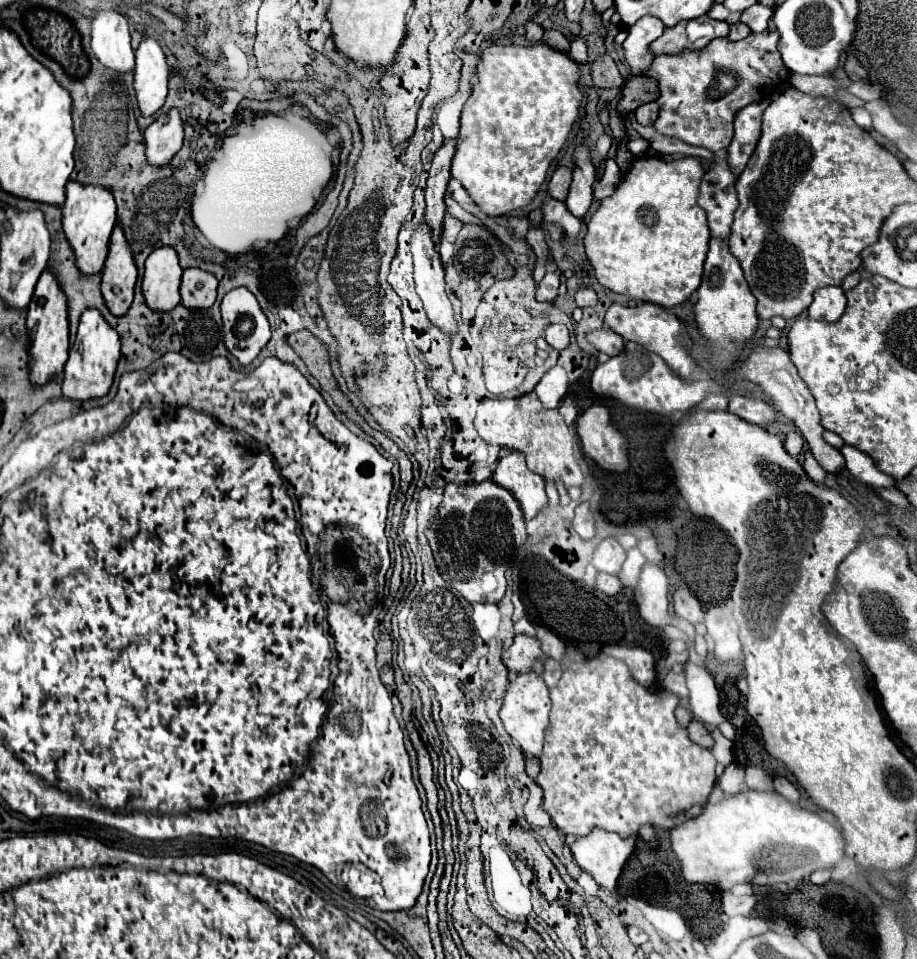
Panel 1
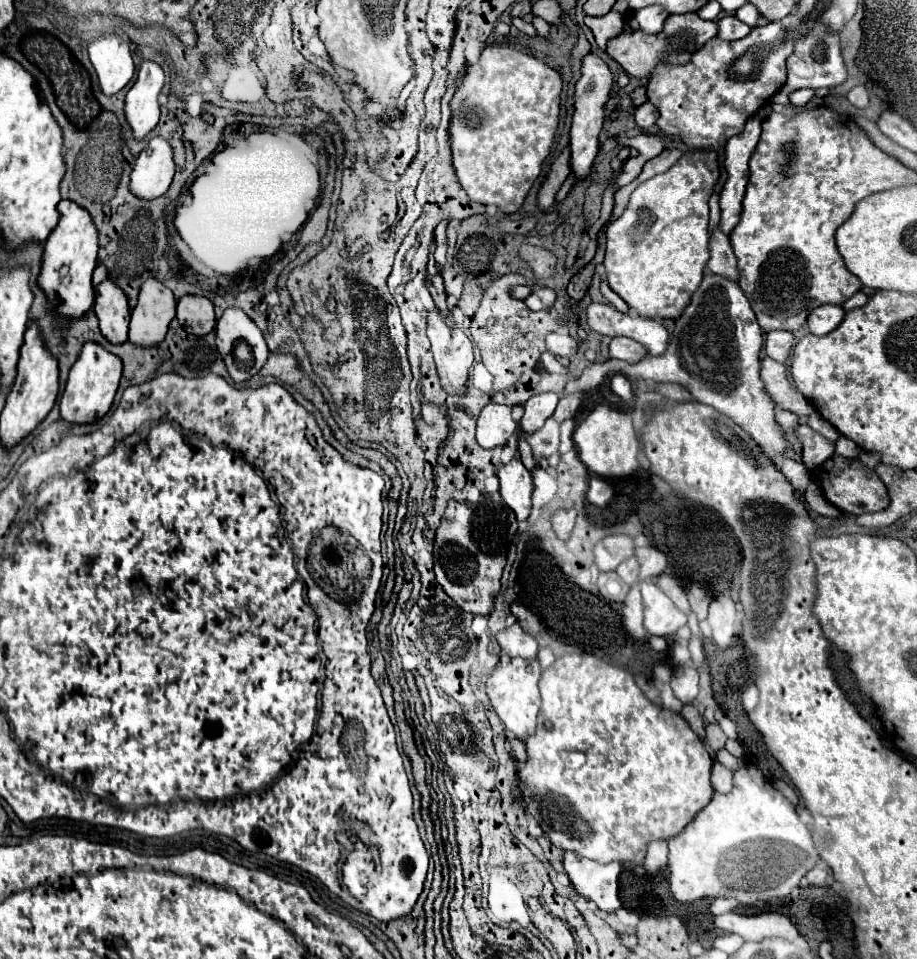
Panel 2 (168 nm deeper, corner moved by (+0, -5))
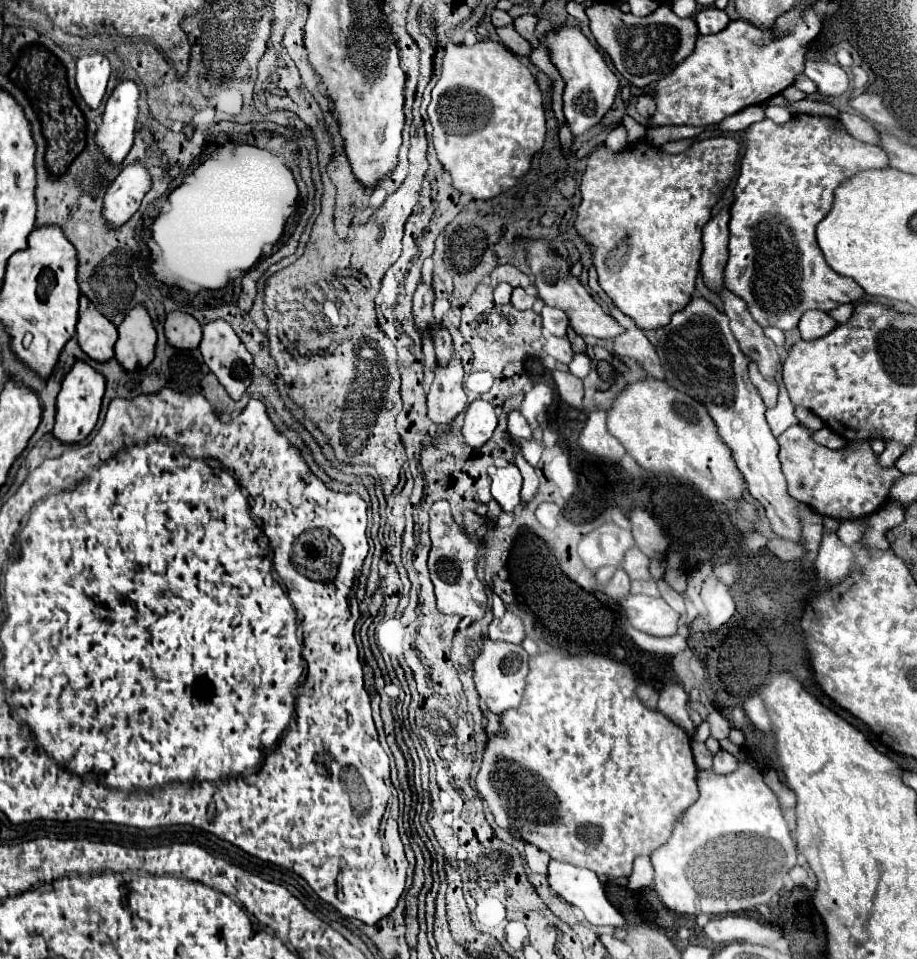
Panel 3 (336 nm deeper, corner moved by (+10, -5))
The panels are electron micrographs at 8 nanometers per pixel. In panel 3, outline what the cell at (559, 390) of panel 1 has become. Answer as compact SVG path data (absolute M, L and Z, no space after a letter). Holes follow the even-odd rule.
M513 442L513 454L515 454L515 466L521 470L523 474L523 490L521 490L521 500L523 502L531 502L533 496L535 496L535 490L539 486L539 480L537 480L537 474L533 470L531 464L527 464L527 460L523 458L521 454L521 448L517 442Z

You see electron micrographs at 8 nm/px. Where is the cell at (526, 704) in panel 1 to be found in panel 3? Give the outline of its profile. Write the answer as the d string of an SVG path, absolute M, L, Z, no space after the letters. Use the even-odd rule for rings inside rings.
M485 640L481 654L473 664L473 680L475 680L477 692L493 714L501 714L521 704L527 674L529 674L529 654L523 650L523 646L515 646L507 642Z

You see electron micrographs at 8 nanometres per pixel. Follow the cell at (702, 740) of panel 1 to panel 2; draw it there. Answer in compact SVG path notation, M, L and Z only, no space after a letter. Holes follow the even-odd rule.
M717 722L707 724L707 740L709 740L709 744L711 744L711 748L713 748L715 752L717 752L717 750L721 750L721 748L725 746L727 736L723 734L723 730L719 728L719 724L717 724Z

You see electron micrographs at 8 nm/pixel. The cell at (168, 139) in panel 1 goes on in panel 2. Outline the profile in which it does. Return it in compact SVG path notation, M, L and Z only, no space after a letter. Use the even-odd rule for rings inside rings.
M155 136L135 160L129 190L131 194L137 194L137 198L153 200L167 192L173 174L175 164L171 146L163 138Z

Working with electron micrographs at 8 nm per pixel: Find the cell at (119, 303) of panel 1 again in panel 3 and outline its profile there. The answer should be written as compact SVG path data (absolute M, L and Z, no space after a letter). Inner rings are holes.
M87 296L79 300L79 322L77 322L77 336L83 352L87 352L93 360L105 362L113 358L113 346L117 342L117 328L115 324L105 318Z

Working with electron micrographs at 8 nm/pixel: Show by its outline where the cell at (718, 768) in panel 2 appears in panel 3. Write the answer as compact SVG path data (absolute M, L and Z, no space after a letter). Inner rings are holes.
M719 750L713 758L713 772L715 774L729 774L731 770L737 768L737 758L733 758L729 752Z

